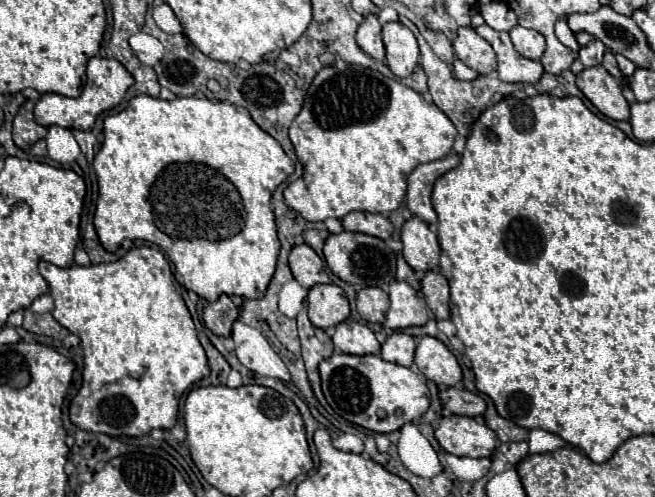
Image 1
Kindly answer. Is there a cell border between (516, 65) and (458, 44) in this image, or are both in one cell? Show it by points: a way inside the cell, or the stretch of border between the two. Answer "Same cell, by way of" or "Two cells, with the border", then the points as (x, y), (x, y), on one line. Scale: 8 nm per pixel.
Two cells, with the border (474, 29), (475, 33), (478, 33), (485, 41), (488, 41), (495, 50), (498, 63), (495, 73)

